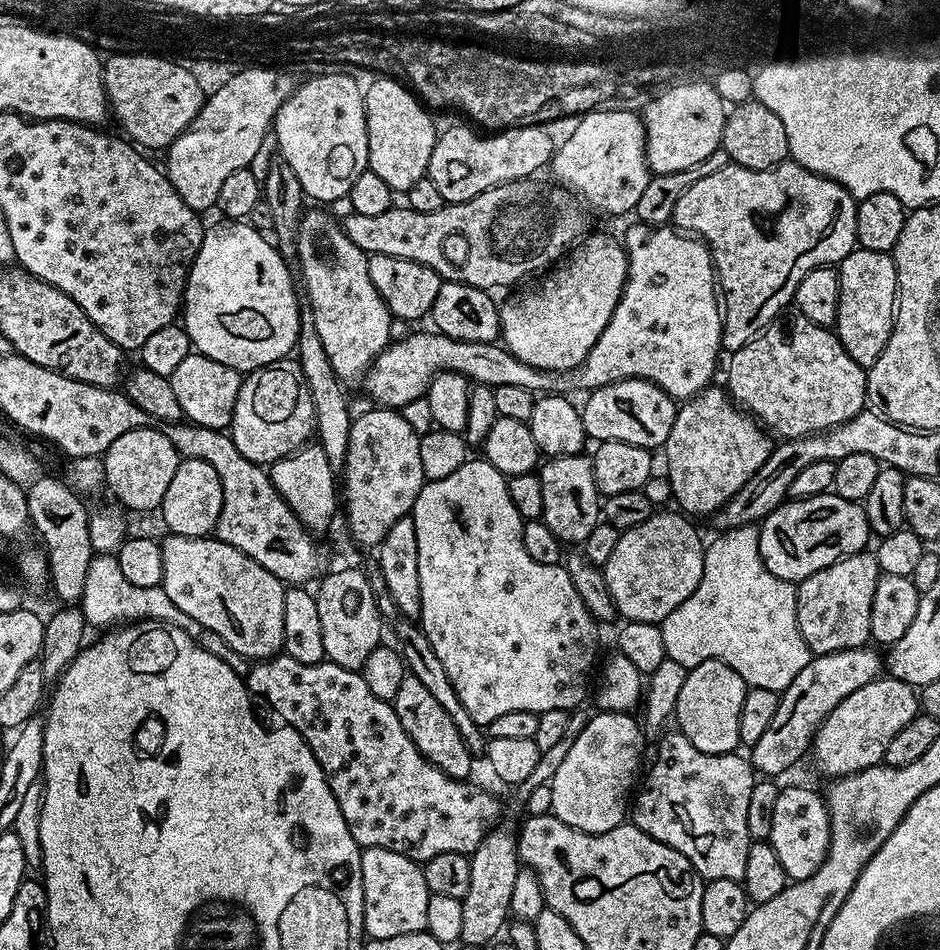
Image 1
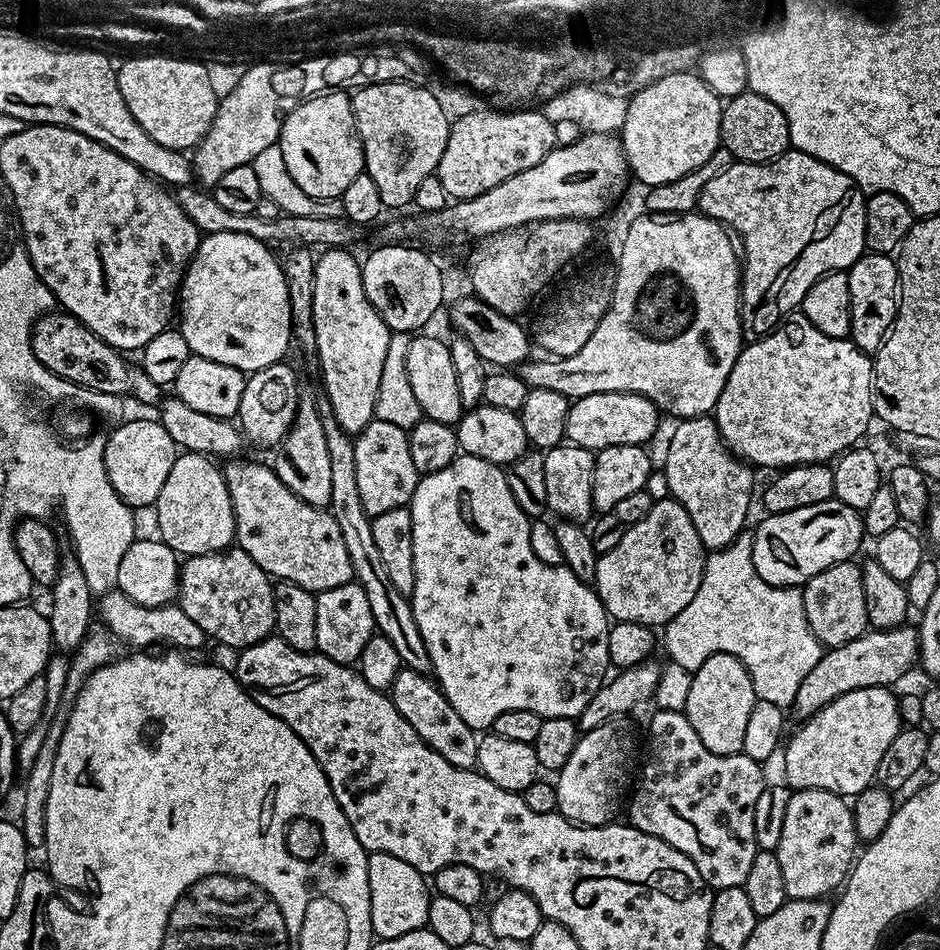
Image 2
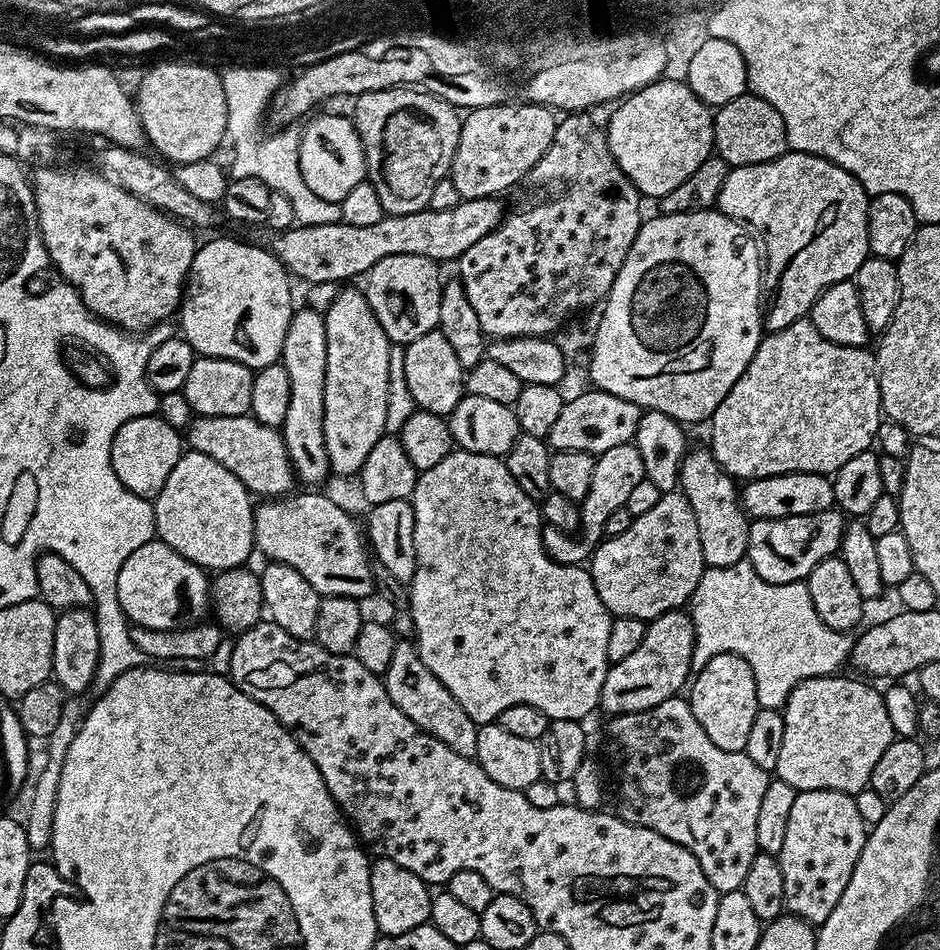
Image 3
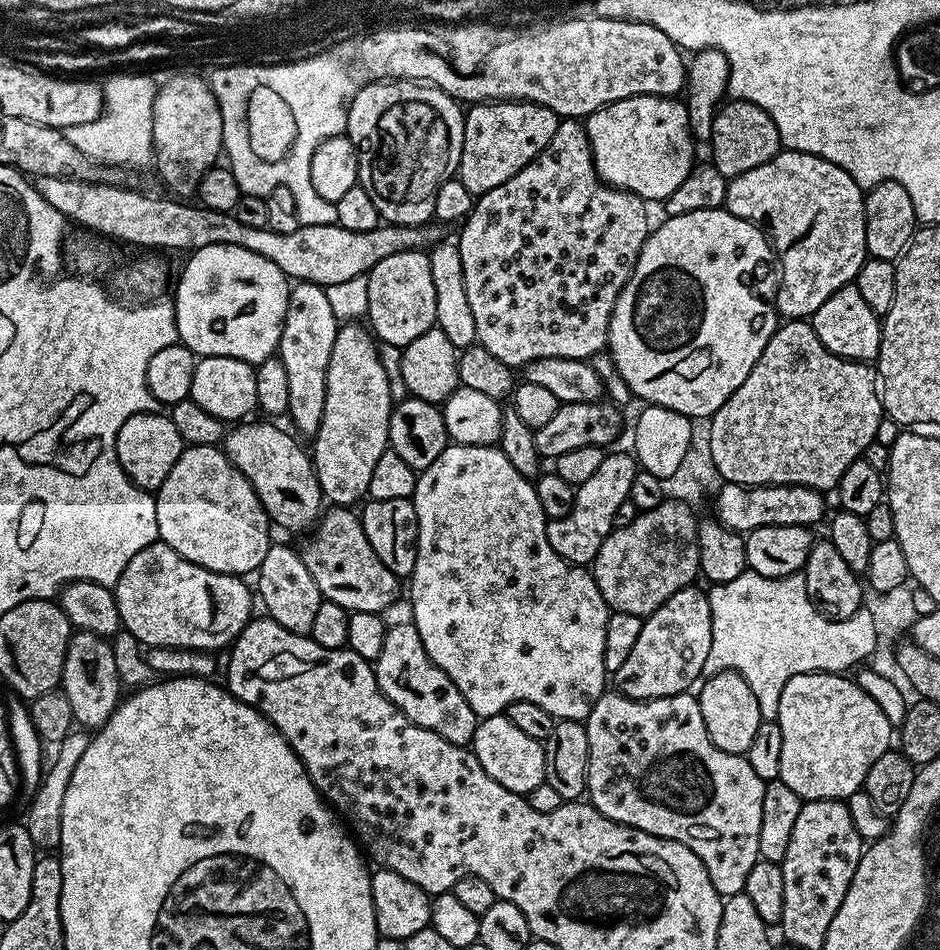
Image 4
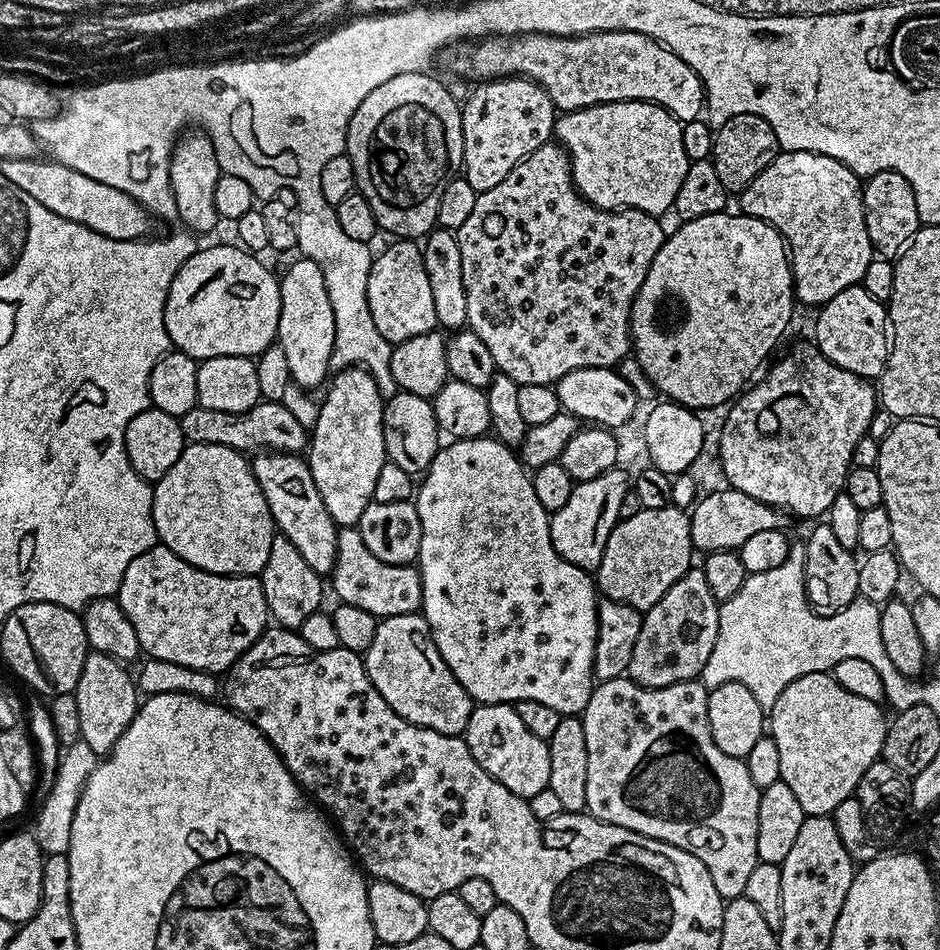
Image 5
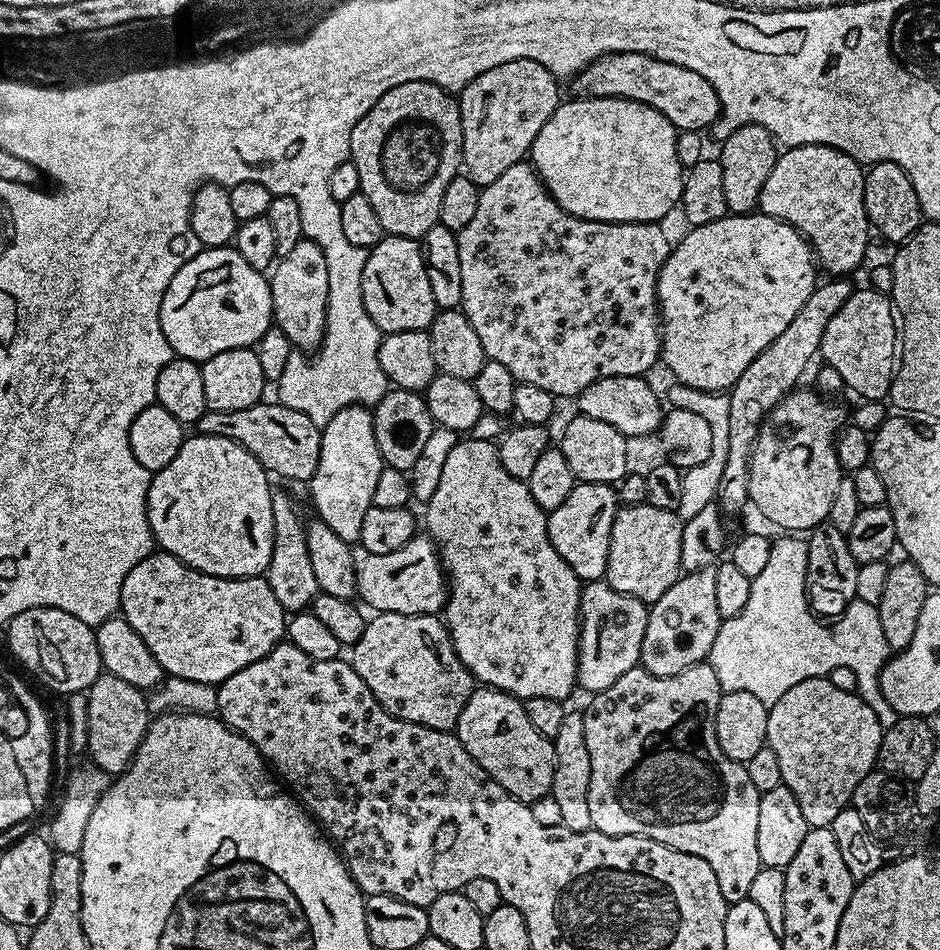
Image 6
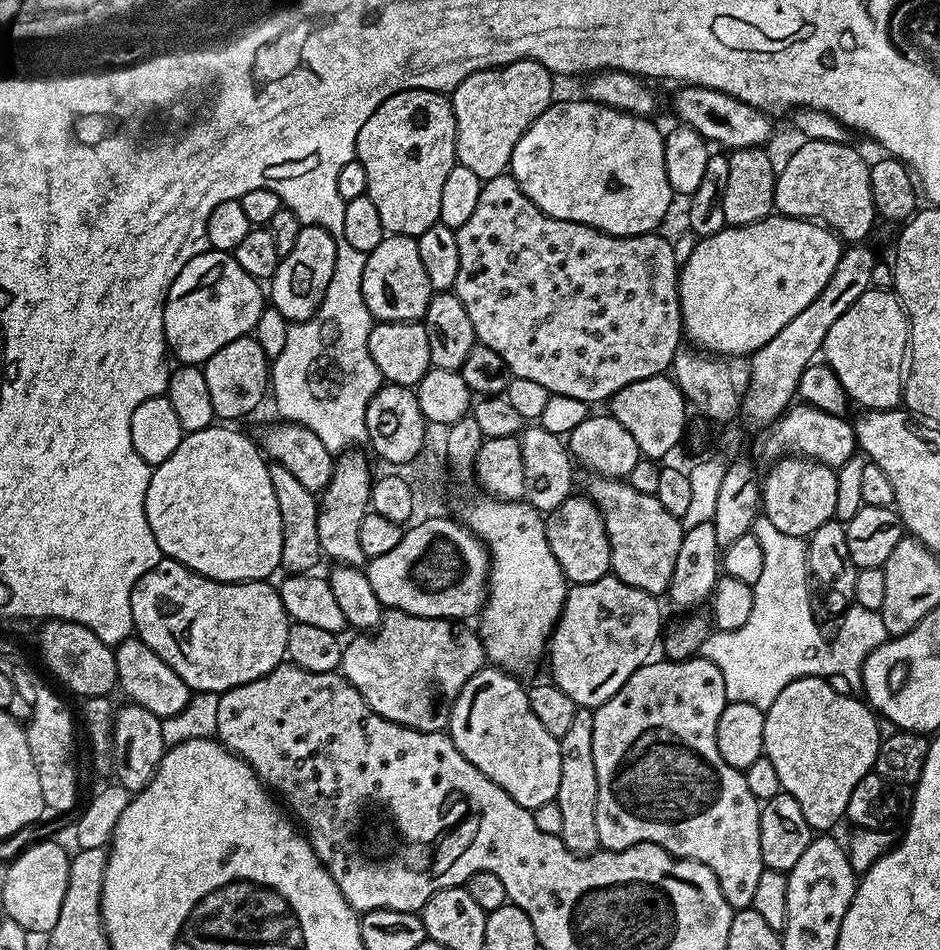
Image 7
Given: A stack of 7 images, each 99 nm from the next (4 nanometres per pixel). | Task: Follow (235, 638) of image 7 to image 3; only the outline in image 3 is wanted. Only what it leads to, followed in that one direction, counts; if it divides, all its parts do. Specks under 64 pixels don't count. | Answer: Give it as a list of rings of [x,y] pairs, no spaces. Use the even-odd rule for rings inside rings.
[[[159,538],[146,542],[146,546],[138,546],[138,550],[134,550],[134,554],[130,554],[130,558],[126,558],[126,562],[122,562],[122,566],[116,569],[116,581],[118,582],[118,602],[128,615],[129,621],[137,628],[173,632],[176,628],[199,624],[207,617],[204,615],[209,615],[209,573],[194,561],[188,561],[182,554],[176,553]]]

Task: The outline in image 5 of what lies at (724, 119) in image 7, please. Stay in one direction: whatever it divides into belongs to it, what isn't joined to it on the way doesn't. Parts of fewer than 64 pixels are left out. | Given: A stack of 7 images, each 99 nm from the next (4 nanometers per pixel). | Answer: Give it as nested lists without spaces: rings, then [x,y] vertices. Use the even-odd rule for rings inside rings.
[[[614,30],[591,32],[585,36],[485,36],[475,42],[461,43],[453,52],[456,53],[452,56],[452,68],[458,75],[471,82],[524,76],[541,84],[561,113],[595,104],[645,100],[662,106],[676,120],[696,122],[706,108],[704,83],[699,74],[653,36],[637,32]]]

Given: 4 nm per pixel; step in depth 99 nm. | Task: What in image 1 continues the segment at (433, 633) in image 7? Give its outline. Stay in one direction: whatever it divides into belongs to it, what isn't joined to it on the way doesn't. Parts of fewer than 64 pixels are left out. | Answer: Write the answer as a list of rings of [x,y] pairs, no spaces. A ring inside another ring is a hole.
[[[410,674],[404,675],[394,707],[398,714],[398,722],[402,722],[402,730],[410,734],[414,746],[418,746],[418,750],[431,764],[438,766],[455,780],[468,780],[471,777],[474,754],[466,746],[466,742],[462,742],[462,734],[458,734],[458,726],[454,726],[450,714],[442,710],[442,705],[434,699],[434,694],[430,694],[430,690],[426,690],[426,686],[418,682],[418,678]]]

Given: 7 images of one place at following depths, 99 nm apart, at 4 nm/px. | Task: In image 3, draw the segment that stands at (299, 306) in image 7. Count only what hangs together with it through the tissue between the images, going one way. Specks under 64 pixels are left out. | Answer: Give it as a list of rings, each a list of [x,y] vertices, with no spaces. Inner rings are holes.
[[[315,307],[312,308],[304,308],[301,312],[300,309],[293,311],[280,351],[280,360],[286,374],[290,374],[290,406],[286,406],[282,435],[295,479],[299,483],[301,480],[304,483],[301,485],[304,486],[320,486],[320,483],[330,476],[324,433],[326,326],[323,315]]]

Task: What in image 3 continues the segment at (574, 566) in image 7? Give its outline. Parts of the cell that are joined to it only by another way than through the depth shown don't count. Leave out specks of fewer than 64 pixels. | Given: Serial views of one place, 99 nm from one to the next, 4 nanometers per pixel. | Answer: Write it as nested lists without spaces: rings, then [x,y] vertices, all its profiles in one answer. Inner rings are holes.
[[[635,443],[613,446],[611,450],[596,456],[596,479],[594,481],[594,500],[596,496],[596,512],[585,511],[582,516],[582,531],[575,536],[557,528],[545,527],[542,531],[542,542],[546,554],[559,564],[583,565],[591,557],[595,547],[604,536],[604,527],[614,514],[614,510],[624,507],[627,496],[638,486],[640,480],[645,479],[643,456],[639,453]]]

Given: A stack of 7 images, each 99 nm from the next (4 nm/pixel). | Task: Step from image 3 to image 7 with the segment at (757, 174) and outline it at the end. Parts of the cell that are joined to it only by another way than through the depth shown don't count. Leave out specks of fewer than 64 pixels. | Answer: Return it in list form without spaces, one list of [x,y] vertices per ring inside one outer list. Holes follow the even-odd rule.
[[[805,139],[801,148],[779,165],[774,186],[775,211],[781,216],[814,220],[829,228],[844,242],[864,242],[878,224],[870,192],[870,164],[851,143]]]

